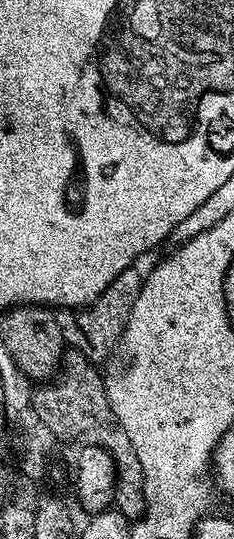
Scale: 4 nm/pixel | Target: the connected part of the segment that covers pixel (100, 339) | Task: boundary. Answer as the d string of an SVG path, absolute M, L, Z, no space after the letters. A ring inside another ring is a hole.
M138 269L125 271L88 306L59 310L56 318L60 325L63 344L67 348L78 350L95 365L105 364L122 341L126 322L132 313L132 305L136 305L136 297L140 297L143 278L143 272L138 272Z

